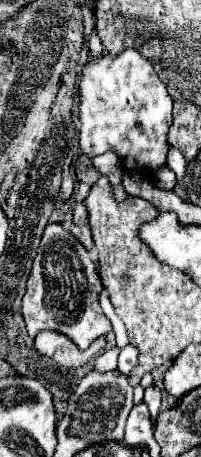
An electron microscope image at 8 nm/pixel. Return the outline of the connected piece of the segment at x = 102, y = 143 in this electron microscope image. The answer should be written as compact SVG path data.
M127 49L121 55L109 55L105 51L101 61L89 57L79 79L79 99L79 145L85 155L95 157L115 149L123 167L129 171L165 165L173 99L149 59L141 57L135 49Z

